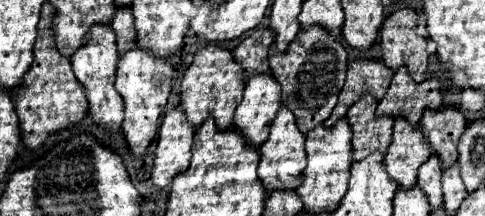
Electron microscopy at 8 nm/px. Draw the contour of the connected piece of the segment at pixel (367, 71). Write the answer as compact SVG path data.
M356 60L356 62L350 62L344 90L340 92L338 104L332 110L332 116L324 122L324 126L332 128L340 118L344 118L348 108L362 94L370 94L370 92L374 92L380 86L382 88L382 96L384 96L388 86L390 86L390 80L392 80L392 70L384 68L384 64L380 64L376 60Z

